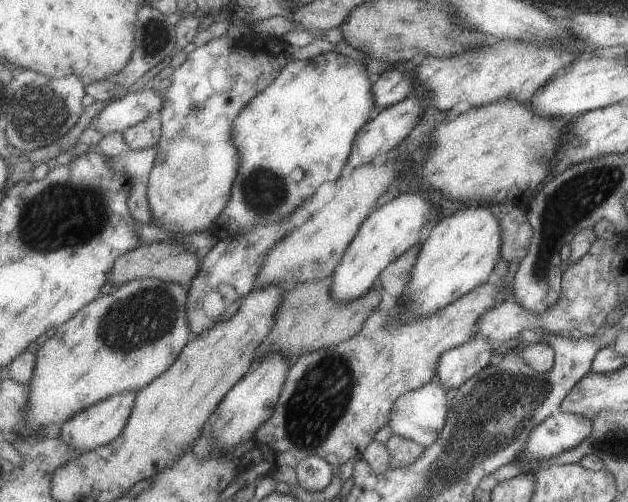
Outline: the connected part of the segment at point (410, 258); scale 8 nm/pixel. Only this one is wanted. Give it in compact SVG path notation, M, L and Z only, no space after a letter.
M418 243L410 250L407 250L401 257L398 257L394 262L387 266L379 280L381 287L396 300L403 298L403 294L407 291L407 286L411 281L414 265L417 264L417 258L421 253L423 245Z

